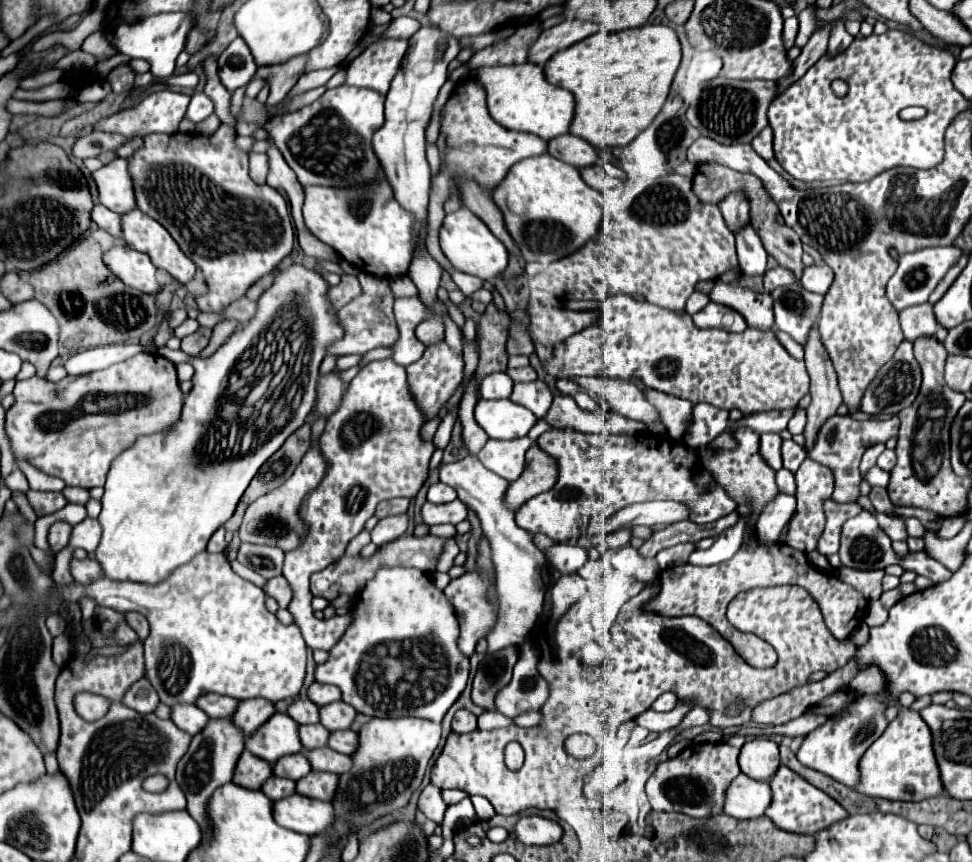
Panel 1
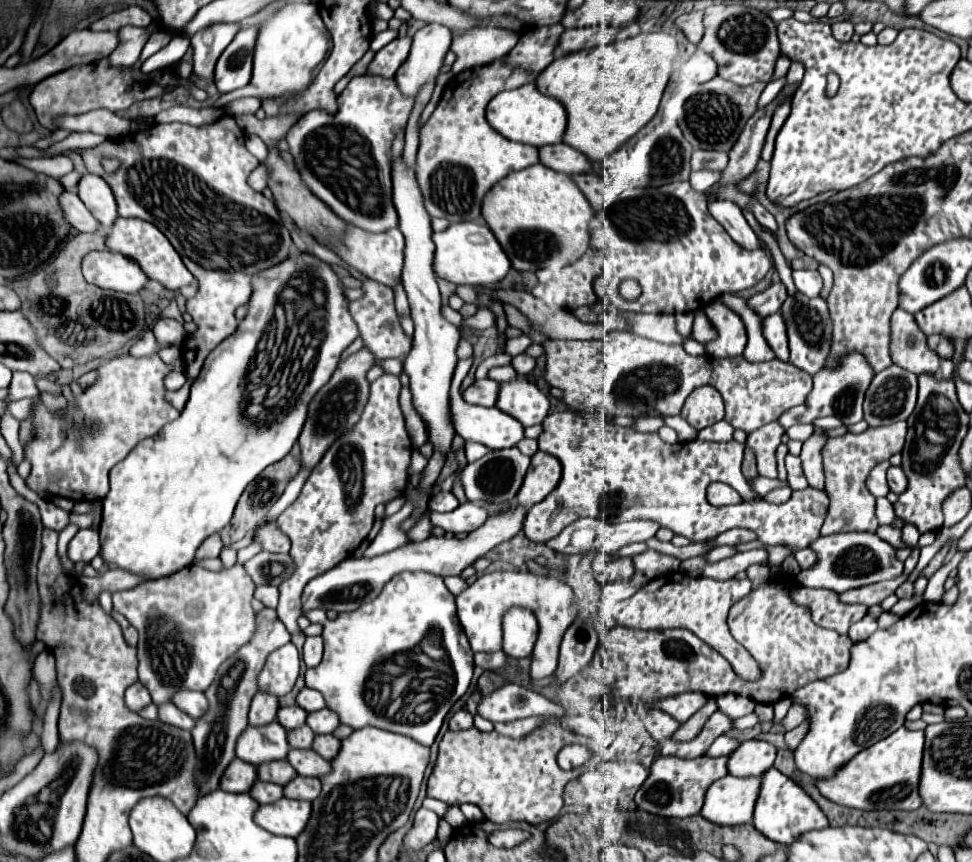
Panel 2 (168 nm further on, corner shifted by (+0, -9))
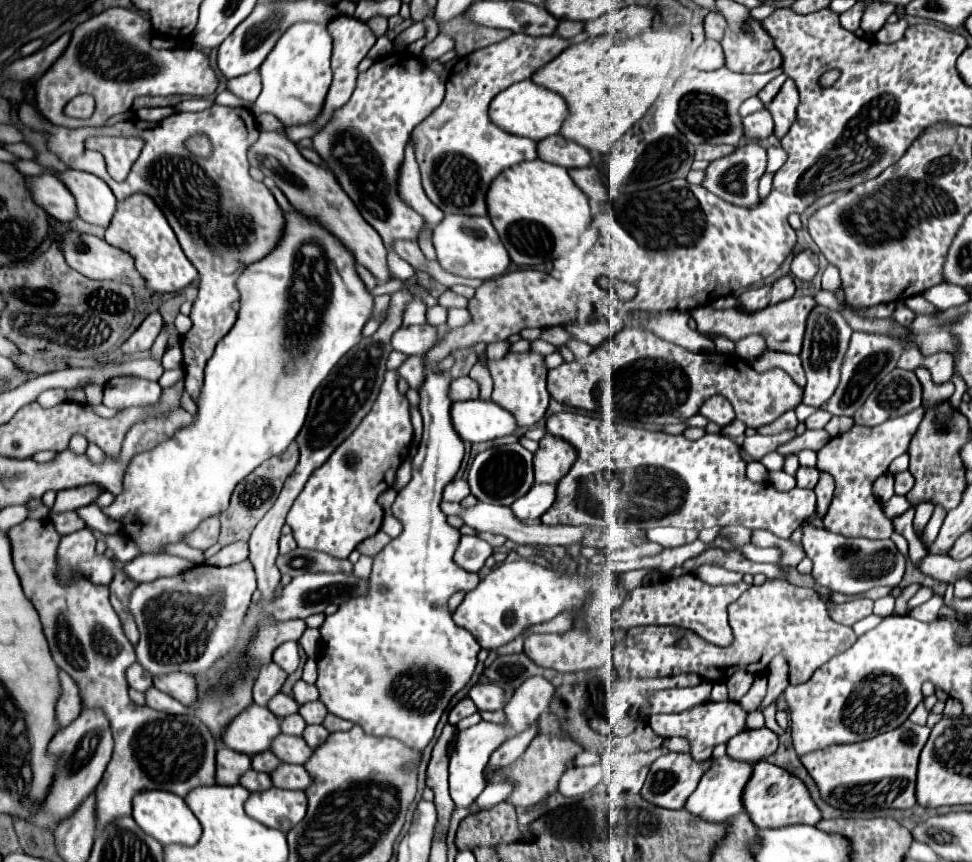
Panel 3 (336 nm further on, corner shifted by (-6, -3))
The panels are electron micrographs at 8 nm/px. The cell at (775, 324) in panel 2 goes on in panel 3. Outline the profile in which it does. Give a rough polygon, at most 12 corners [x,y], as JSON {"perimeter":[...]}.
{"perimeter":[[812,296],[748,314],[692,310],[698,332],[732,342],[764,336],[768,348],[800,354]]}

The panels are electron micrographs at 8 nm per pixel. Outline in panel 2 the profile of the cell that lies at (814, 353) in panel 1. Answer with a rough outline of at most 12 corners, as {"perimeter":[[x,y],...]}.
{"perimeter":[[822,430],[802,446],[802,468],[812,488],[824,490]]}

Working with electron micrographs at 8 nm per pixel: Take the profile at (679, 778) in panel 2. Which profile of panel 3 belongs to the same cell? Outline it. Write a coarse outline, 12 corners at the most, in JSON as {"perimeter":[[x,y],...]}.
{"perimeter":[[688,752],[654,760],[640,794],[680,810],[712,766]]}

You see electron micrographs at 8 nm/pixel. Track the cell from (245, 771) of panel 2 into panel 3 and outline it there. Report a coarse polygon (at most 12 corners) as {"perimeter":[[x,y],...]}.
{"perimeter":[[230,748],[216,756],[216,782],[234,786],[252,758]]}

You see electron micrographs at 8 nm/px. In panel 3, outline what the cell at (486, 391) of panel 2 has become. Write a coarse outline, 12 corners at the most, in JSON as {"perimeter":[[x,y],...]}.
{"perimeter":[[470,376],[452,380],[452,400],[480,398]]}

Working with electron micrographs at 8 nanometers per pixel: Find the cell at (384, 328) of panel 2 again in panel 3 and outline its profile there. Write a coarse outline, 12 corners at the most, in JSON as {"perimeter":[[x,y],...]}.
{"perimeter":[[400,326],[392,348],[410,356],[436,344],[436,328]]}

